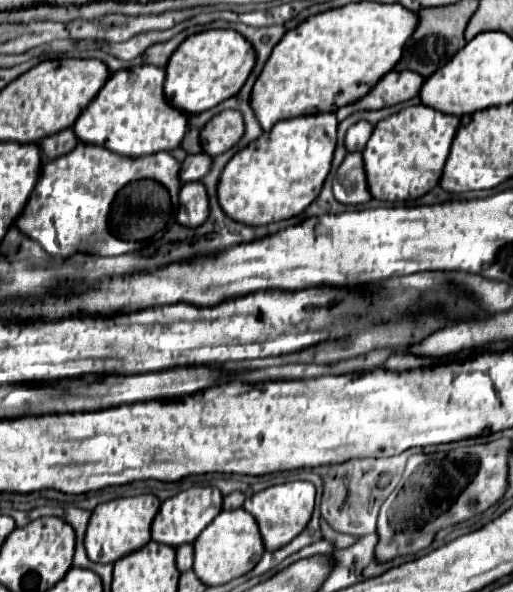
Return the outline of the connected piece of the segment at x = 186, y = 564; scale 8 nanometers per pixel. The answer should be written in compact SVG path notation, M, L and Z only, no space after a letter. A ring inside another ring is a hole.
M180 545L176 549L176 567L180 571L190 571L194 563L194 547L192 545Z

